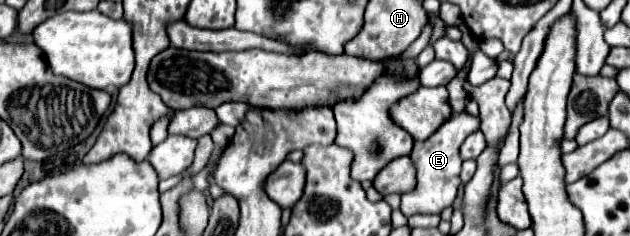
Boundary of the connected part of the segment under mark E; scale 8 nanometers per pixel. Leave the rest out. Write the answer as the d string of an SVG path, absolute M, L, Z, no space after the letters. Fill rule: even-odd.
M460 112L454 114L450 120L446 120L428 140L414 142L414 150L410 156L418 170L418 186L412 192L402 194L400 210L404 216L440 214L444 208L452 206L460 186L460 166L462 166L460 146L468 134L478 130L478 126L480 126L478 118L470 118L466 112Z

